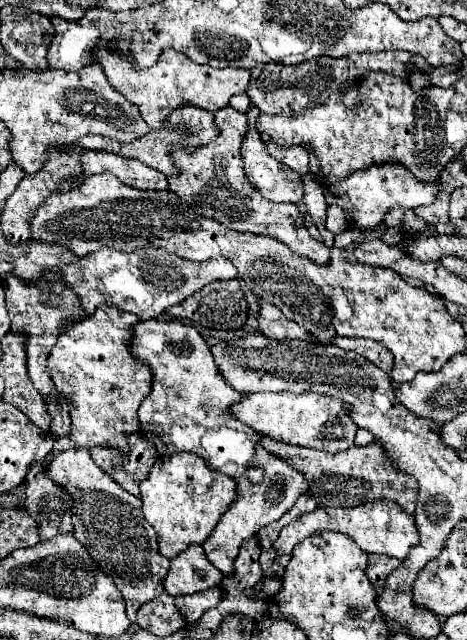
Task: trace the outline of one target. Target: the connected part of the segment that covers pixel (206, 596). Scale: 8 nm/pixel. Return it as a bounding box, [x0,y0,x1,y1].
[175,586,223,624]

